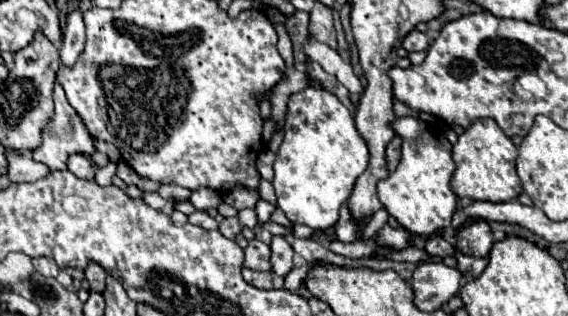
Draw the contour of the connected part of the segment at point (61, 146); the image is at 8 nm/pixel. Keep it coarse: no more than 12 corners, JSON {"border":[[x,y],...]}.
{"border":[[54,85],[54,117],[32,159],[66,169],[72,153],[92,155],[94,139]]}

